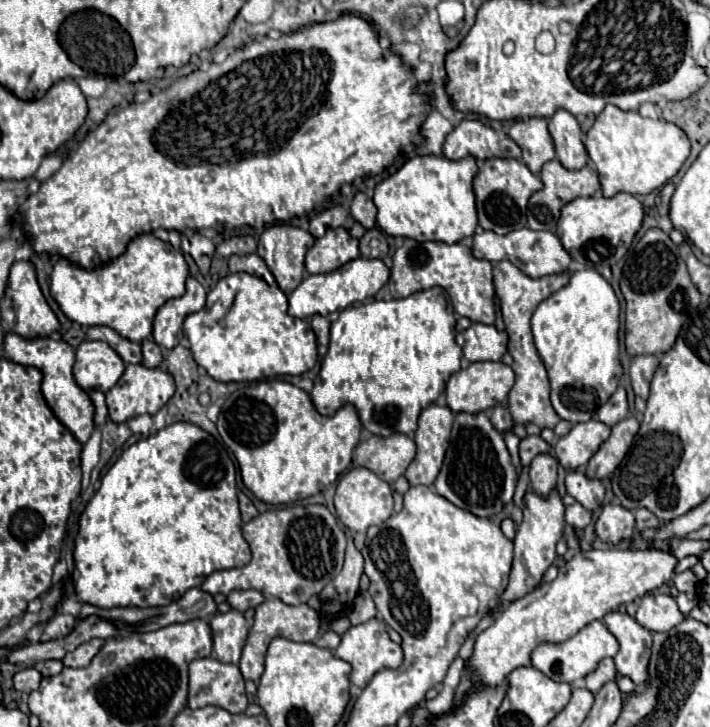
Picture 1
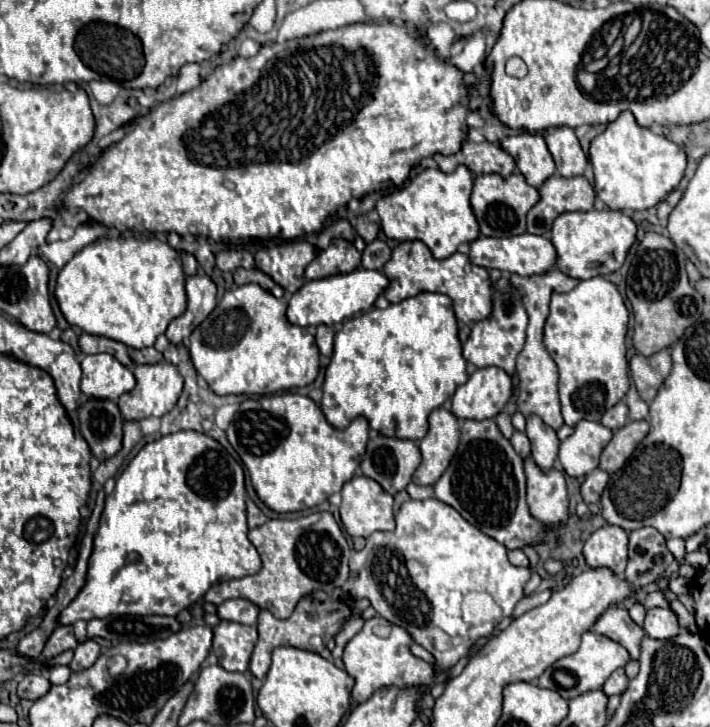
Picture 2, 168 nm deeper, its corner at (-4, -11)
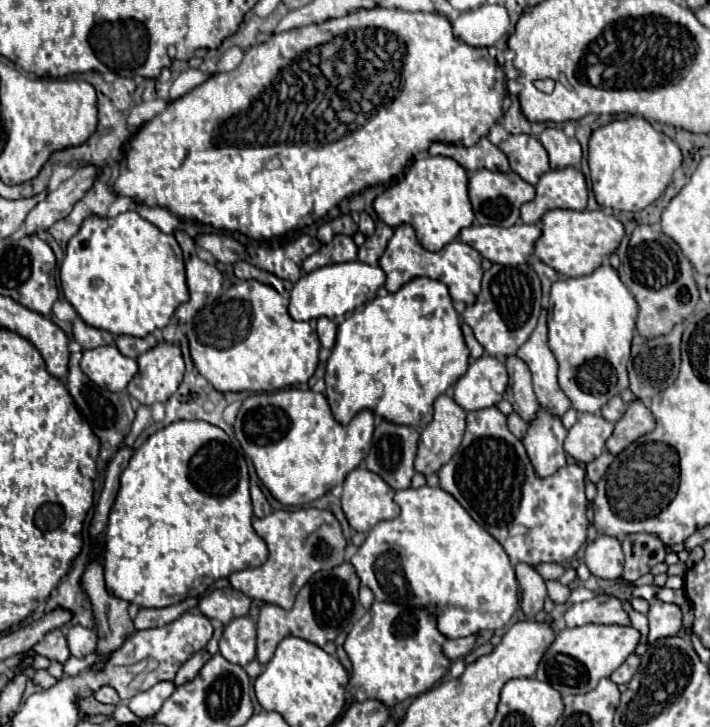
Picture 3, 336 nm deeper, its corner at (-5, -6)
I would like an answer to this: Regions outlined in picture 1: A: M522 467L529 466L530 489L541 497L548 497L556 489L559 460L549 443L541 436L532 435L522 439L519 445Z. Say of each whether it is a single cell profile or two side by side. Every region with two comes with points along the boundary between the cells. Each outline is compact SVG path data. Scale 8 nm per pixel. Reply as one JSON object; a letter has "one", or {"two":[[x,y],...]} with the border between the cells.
{"A":{"two":[[554,455],[550,452],[541,452],[529,465]]}}

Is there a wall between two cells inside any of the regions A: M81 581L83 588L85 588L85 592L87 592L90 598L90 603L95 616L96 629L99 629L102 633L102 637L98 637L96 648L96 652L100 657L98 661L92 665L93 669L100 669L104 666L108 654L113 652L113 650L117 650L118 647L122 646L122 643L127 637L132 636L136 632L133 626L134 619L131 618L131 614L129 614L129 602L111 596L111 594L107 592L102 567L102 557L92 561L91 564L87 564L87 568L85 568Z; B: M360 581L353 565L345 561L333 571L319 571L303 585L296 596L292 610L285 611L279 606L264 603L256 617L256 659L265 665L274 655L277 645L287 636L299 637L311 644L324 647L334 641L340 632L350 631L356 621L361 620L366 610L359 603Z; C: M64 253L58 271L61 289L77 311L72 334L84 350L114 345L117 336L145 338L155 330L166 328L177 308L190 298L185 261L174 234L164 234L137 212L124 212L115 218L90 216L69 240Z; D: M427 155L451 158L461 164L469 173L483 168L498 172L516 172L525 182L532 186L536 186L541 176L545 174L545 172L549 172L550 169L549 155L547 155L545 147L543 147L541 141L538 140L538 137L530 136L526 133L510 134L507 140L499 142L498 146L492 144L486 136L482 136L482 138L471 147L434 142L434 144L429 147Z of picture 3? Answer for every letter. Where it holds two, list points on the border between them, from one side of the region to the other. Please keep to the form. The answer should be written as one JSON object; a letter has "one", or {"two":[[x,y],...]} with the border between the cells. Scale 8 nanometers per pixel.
{"A":"one","B":"one","C":{"two":[[78,317],[89,325],[109,331],[114,337]]},"D":{"two":[[498,144],[498,147],[506,155],[510,170]]}}

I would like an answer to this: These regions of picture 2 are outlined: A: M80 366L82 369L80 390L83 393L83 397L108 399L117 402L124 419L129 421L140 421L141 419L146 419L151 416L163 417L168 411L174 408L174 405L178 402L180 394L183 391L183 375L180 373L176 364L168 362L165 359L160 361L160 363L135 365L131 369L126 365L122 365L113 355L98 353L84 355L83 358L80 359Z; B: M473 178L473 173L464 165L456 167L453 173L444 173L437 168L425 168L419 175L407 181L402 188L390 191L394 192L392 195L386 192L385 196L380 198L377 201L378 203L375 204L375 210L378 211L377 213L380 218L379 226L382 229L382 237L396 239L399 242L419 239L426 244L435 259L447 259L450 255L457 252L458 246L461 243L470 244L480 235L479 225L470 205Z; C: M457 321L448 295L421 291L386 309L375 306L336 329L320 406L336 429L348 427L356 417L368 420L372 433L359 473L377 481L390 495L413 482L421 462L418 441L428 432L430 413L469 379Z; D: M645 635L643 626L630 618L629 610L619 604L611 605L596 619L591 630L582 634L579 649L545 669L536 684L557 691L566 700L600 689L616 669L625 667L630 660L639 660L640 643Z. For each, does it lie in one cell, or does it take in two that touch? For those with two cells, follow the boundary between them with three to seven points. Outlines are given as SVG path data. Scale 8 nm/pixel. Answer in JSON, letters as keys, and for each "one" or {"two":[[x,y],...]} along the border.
{"A":{"two":[[132,369],[135,384],[130,390],[124,392],[117,401]]},"B":"one","C":{"two":[[372,432],[379,431],[388,436],[393,435],[417,441]]},"D":{"two":[[590,630],[619,642],[631,659]]}}

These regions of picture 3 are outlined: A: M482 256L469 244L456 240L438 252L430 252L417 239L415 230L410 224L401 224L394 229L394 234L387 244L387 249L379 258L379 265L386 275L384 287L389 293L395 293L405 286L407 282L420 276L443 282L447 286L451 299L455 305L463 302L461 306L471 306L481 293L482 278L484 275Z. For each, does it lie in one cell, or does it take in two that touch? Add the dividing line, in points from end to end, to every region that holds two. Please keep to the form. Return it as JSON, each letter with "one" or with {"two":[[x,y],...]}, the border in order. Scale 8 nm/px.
{"A":"one"}

